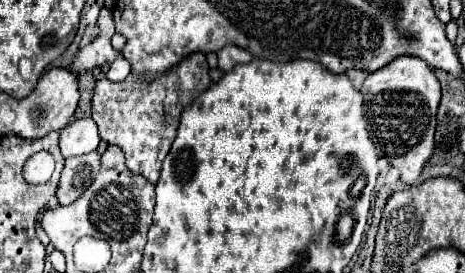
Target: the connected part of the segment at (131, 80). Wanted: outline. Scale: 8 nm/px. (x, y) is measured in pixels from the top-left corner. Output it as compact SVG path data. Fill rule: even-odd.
M191 53L169 71L157 75L153 81L143 81L129 75L121 83L101 79L95 85L91 99L91 117L99 127L99 137L111 145L121 147L129 171L143 175L149 183L157 183L161 163L171 149L177 135L177 125L183 109L209 87L209 65L203 53Z

